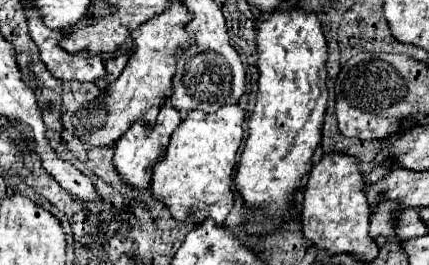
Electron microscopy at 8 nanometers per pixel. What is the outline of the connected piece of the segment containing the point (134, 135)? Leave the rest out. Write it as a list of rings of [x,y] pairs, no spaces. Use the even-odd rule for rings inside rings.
[[[163,105],[163,107],[159,107],[159,117],[155,121],[155,127],[147,127],[147,123],[135,123],[135,127],[131,127],[131,131],[127,131],[127,135],[123,135],[123,139],[119,139],[119,143],[115,147],[113,163],[125,183],[129,183],[137,189],[149,187],[151,171],[153,171],[155,163],[165,155],[169,137],[179,127],[179,123],[181,123],[181,113],[175,111],[175,107],[171,107],[171,105]]]

